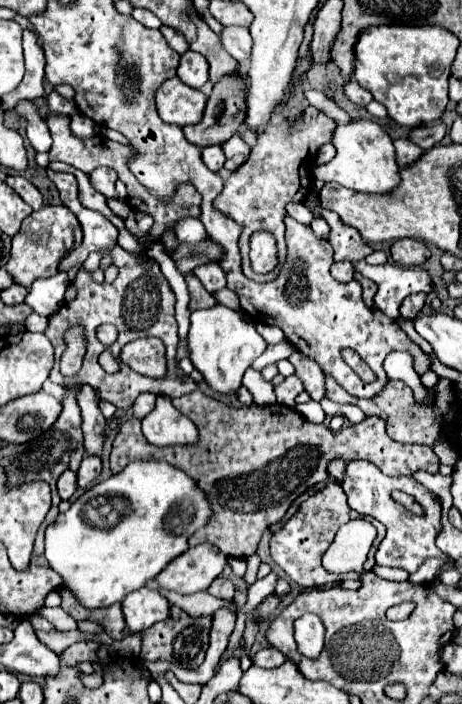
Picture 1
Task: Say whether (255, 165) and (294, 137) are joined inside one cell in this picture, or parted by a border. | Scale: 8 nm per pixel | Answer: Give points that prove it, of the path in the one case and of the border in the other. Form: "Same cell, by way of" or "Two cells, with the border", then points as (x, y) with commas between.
Same cell, by way of (256, 159)

